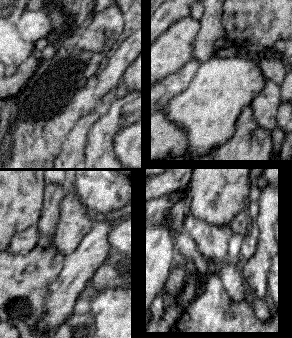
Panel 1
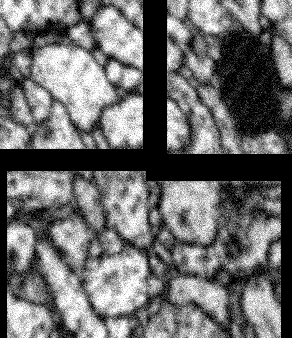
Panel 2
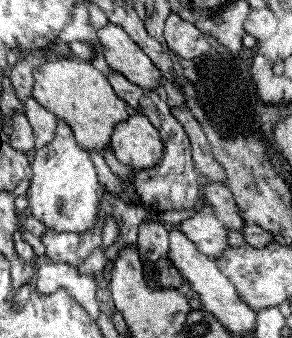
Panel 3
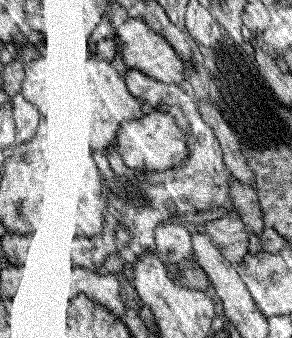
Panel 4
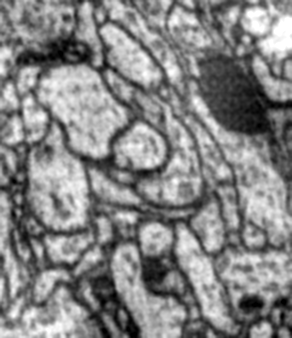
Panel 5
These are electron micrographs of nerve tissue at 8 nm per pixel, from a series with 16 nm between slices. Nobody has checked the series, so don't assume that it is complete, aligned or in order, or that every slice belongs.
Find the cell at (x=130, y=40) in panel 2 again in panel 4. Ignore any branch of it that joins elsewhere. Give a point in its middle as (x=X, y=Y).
(x=145, y=51)

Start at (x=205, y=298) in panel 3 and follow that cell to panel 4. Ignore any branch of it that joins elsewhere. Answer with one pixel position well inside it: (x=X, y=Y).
(x=238, y=303)

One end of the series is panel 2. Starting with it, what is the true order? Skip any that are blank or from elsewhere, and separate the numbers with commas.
2, 4, 3, 5, 1

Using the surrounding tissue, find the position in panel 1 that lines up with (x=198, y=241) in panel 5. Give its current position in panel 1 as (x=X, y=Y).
(x=82, y=242)

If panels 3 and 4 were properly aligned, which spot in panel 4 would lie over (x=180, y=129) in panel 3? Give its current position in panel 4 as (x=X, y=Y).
(x=210, y=132)

